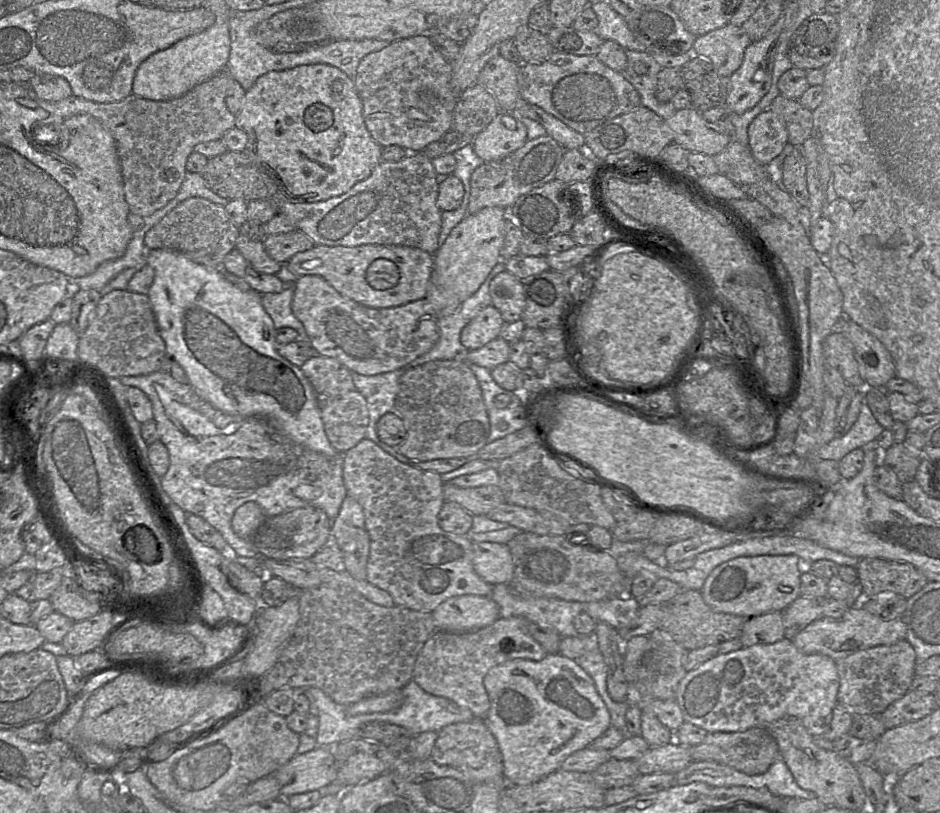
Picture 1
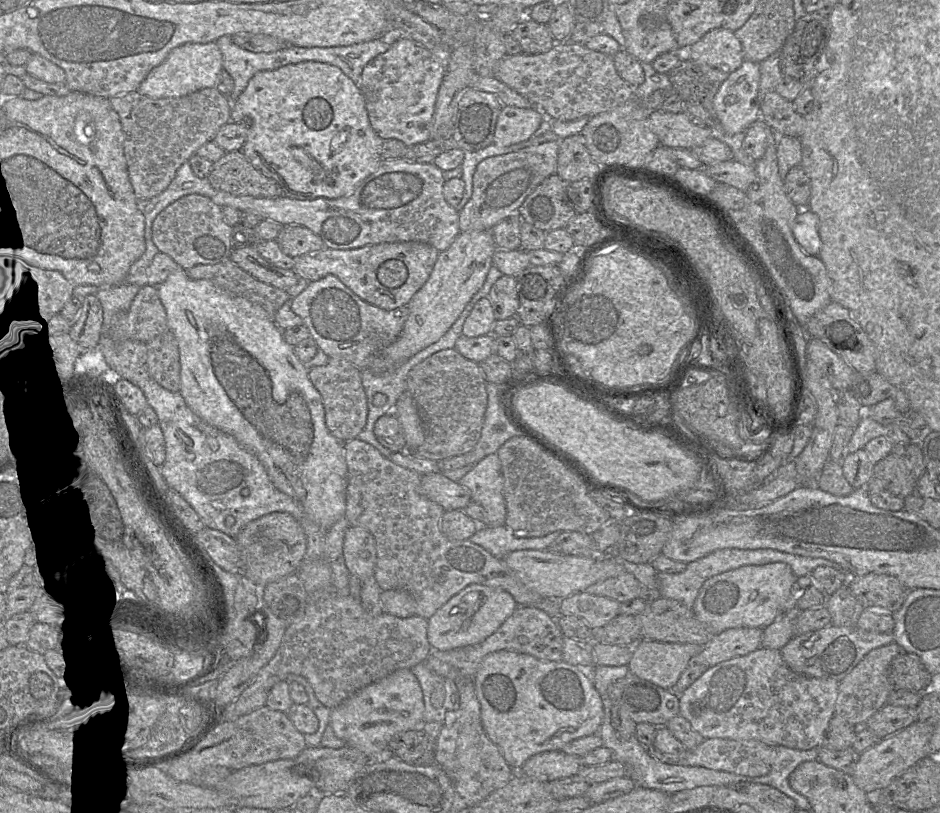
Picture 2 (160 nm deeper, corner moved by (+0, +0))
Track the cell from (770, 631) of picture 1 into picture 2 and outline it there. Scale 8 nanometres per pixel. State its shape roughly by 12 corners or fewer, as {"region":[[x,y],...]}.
{"region":[[729,628],[690,661],[707,668],[761,647],[764,628]]}

